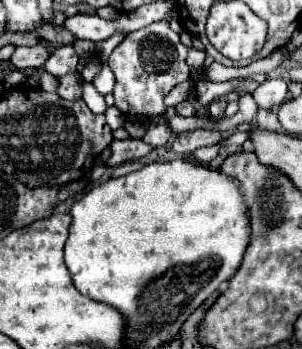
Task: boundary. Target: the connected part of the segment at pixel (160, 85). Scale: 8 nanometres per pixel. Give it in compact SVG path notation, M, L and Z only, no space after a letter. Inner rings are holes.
M167 20L129 32L125 40L109 56L109 66L115 74L115 90L113 90L115 106L125 116L151 118L155 114L163 114L165 94L169 94L169 90L179 82L187 80L189 66L185 58L187 58L187 46L181 42L179 34L169 28Z

